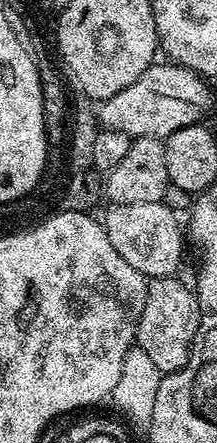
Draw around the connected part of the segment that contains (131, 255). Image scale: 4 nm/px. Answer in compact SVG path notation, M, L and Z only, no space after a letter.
M161 201L159 203L130 205L129 207L112 205L109 206L109 211L102 216L104 231L107 233L110 243L118 249L118 253L122 253L126 257L126 261L130 261L130 265L134 265L134 269L138 269L138 273L153 279L175 276L179 272L176 270L180 267L180 258L184 255L186 235L182 230L182 223L176 220L175 213L166 204L167 202Z

